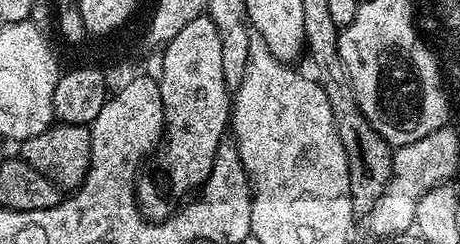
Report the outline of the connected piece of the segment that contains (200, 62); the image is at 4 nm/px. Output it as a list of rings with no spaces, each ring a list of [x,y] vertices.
[[[203,16],[184,24],[161,54],[162,74],[157,75],[157,80],[166,117],[164,141],[153,155],[154,167],[147,174],[146,171],[139,173],[134,188],[138,211],[149,222],[169,218],[187,195],[206,183],[216,152],[227,137],[232,109],[232,90],[224,80],[220,32],[210,17]]]

